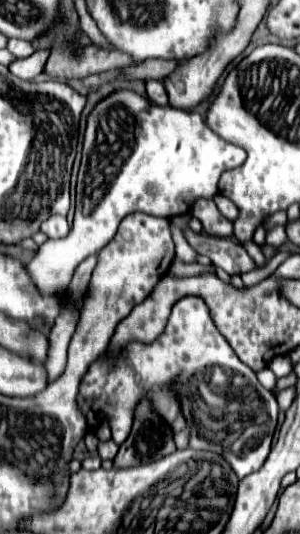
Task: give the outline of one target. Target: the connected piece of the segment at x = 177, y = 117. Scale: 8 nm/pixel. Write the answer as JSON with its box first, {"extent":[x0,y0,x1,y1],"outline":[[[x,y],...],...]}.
{"extent":[26,89,246,293],"outline":[[[116,89],[108,97],[100,99],[88,115],[82,147],[82,163],[78,171],[76,187],[76,215],[68,237],[48,239],[42,243],[36,257],[26,265],[34,283],[42,293],[64,291],[76,271],[76,267],[92,253],[102,249],[116,235],[118,223],[136,211],[156,217],[176,217],[190,213],[194,201],[206,197],[214,199],[218,193],[218,179],[224,171],[234,169],[246,161],[246,151],[238,145],[218,137],[198,113],[188,113],[176,107],[160,107],[128,89]]]}

